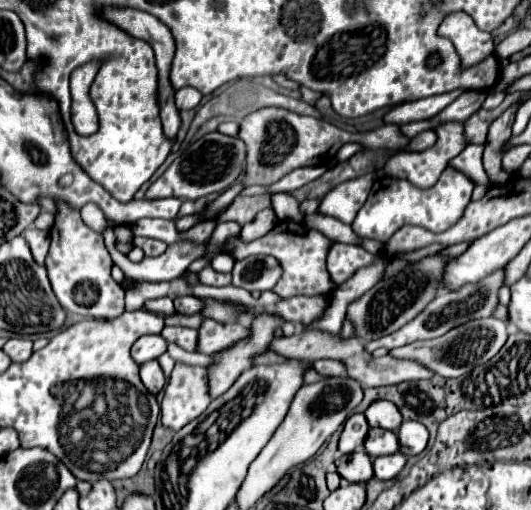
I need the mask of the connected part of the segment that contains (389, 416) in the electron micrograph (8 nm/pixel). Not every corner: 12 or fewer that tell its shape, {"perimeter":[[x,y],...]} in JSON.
{"perimeter":[[374,401],[364,411],[370,427],[396,431],[404,421],[392,401]]}

